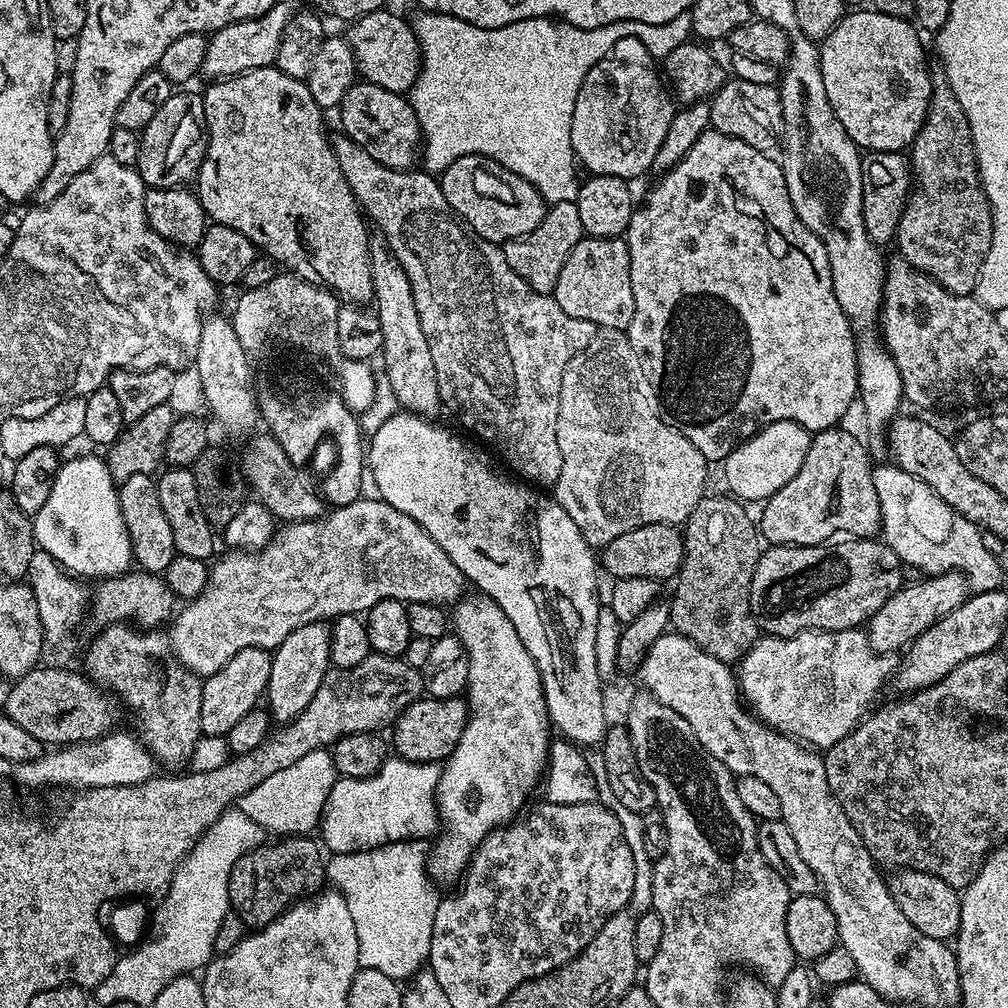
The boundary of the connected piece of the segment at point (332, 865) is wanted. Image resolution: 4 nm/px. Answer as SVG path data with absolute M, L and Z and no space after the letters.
M403 840L365 852L335 854L327 861L326 880L335 891L346 898L346 907L358 930L358 958L361 968L379 970L386 978L407 982L427 965L430 954L430 934L434 934L434 910L442 896L437 885L430 882L428 855L430 848L424 840Z

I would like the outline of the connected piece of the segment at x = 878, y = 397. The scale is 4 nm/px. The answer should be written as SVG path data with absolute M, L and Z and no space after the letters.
M799 34L791 37L791 59L796 60L796 68L788 66L783 69L778 80L782 114L784 115L784 138L782 141L782 167L786 186L790 194L790 202L802 218L802 222L826 246L826 258L830 258L832 271L832 289L834 298L838 298L838 306L852 323L853 332L858 334L856 341L856 367L860 370L860 386L858 389L859 403L864 403L864 416L868 419L868 432L872 435L870 448L873 453L885 451L886 436L890 425L901 411L900 404L904 400L902 378L898 374L898 366L887 348L884 347L877 332L880 319L880 307L884 305L884 270L885 257L880 257L881 249L866 234L866 226L862 222L862 159L861 149L842 130L842 122L834 114L830 102L826 98L826 85L822 83L822 66L820 65L820 50L817 41L809 36Z

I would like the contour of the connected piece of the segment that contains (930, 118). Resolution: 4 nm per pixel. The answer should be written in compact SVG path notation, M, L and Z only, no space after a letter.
M937 83L932 89L924 125L922 130L918 130L910 146L910 163L915 184L908 194L908 204L900 215L895 247L900 247L897 248L899 255L903 256L906 262L910 262L910 266L914 266L919 272L925 272L946 290L959 296L973 295L982 262L986 258L986 250L990 250L992 241L992 207L986 198L984 187L980 185L980 171L976 165L970 122L962 106L958 106L958 98L954 98L947 83Z

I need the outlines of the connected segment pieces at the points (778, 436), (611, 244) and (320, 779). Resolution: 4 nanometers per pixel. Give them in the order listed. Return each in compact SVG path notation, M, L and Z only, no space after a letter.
M774 422L760 429L722 461L724 480L728 483L727 491L741 501L757 500L763 502L771 498L802 466L802 458L806 458L806 450L810 446L813 433L807 432L794 422Z
M588 236L570 250L562 274L558 274L554 293L558 306L570 314L570 318L582 318L594 322L600 330L627 330L634 318L634 290L630 286L630 250L627 239L618 236Z
M327 749L311 751L310 754L306 754L305 758L300 758L292 766L278 770L277 773L268 776L266 781L260 782L258 786L250 790L250 794L244 795L238 801L238 807L248 818L258 822L260 828L267 833L278 832L276 834L280 836L304 836L317 829L326 798L329 797L330 790L336 784L337 779L338 773L333 764L331 751Z

